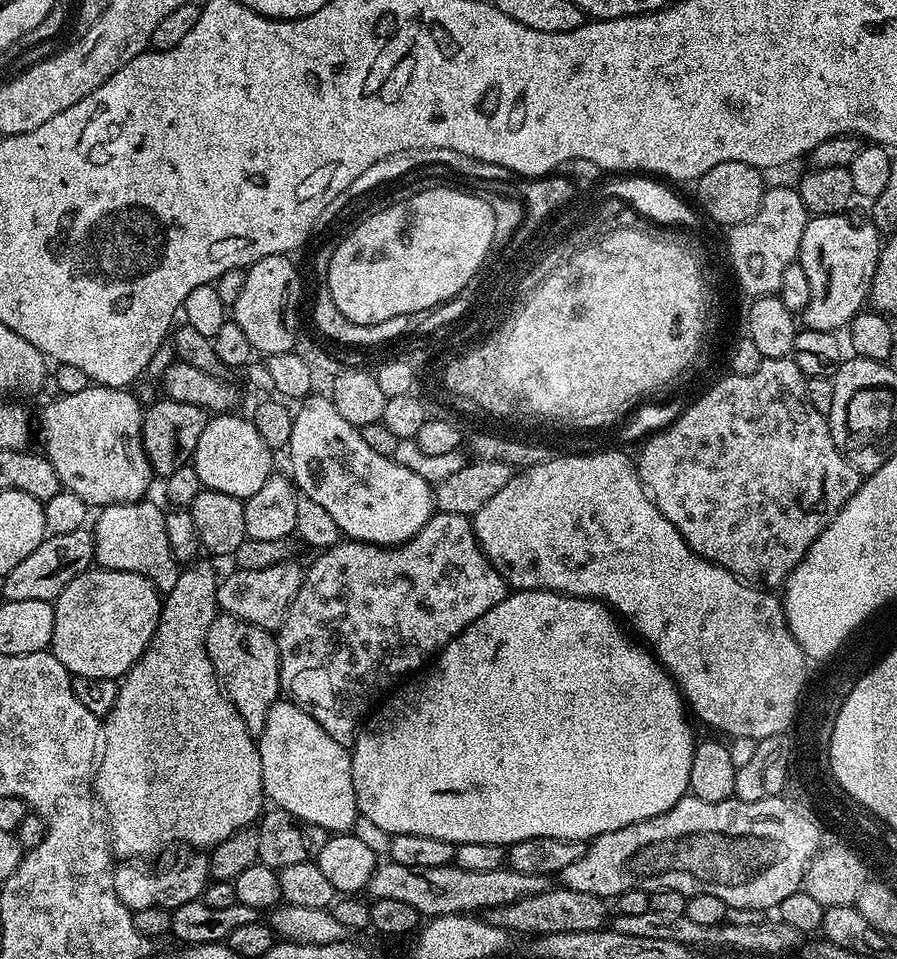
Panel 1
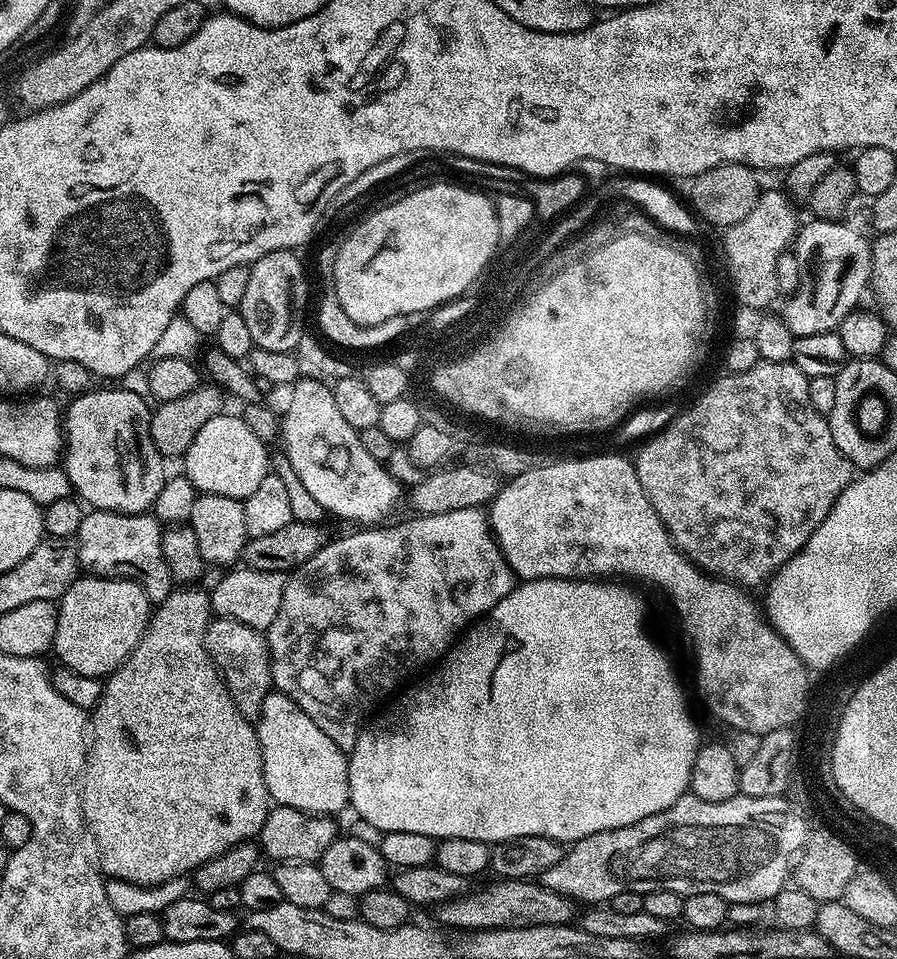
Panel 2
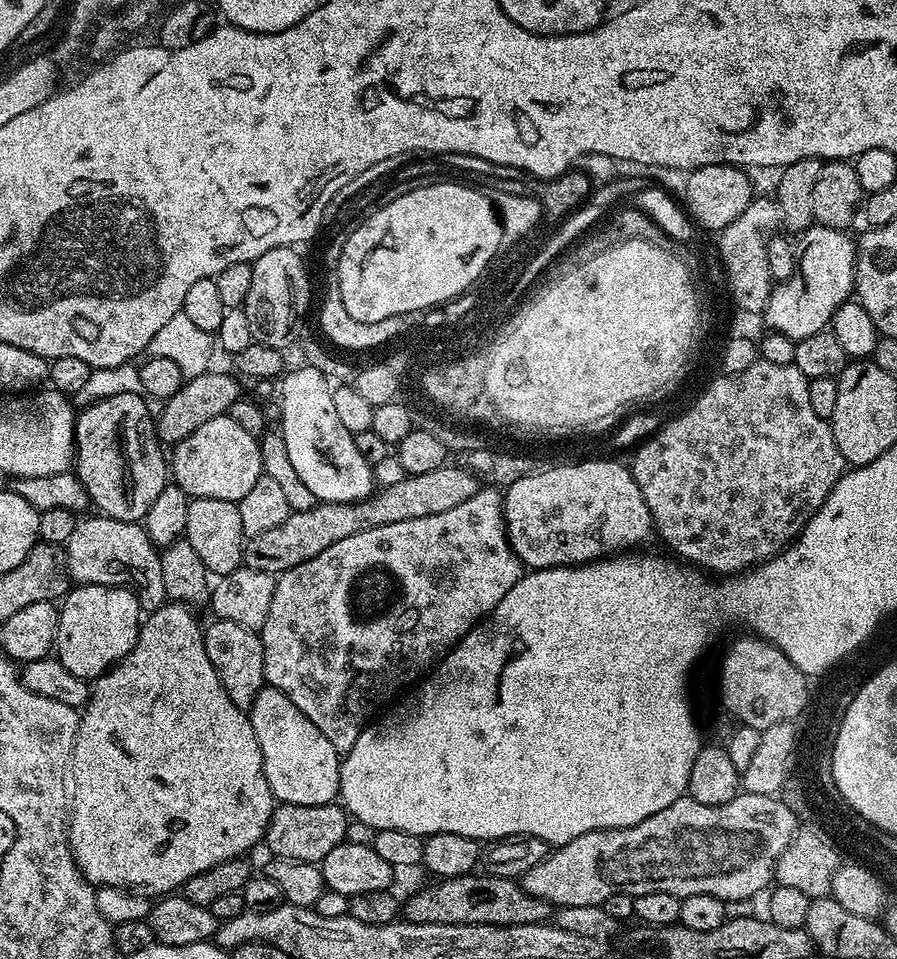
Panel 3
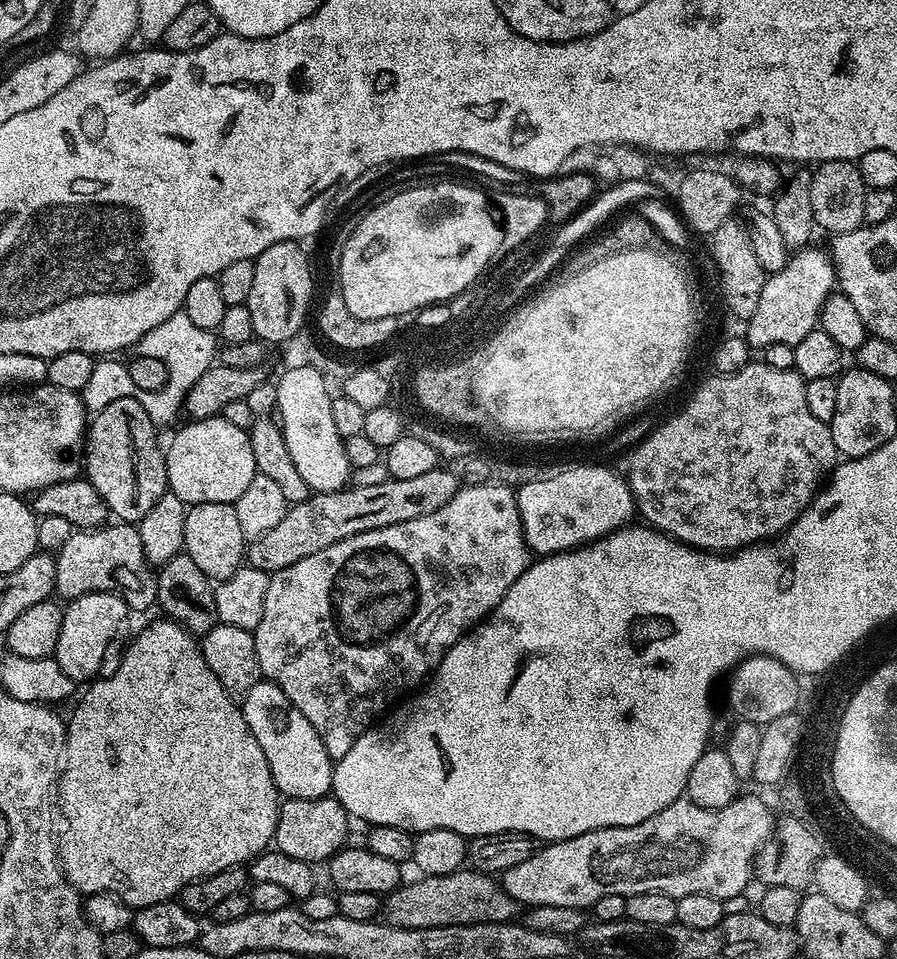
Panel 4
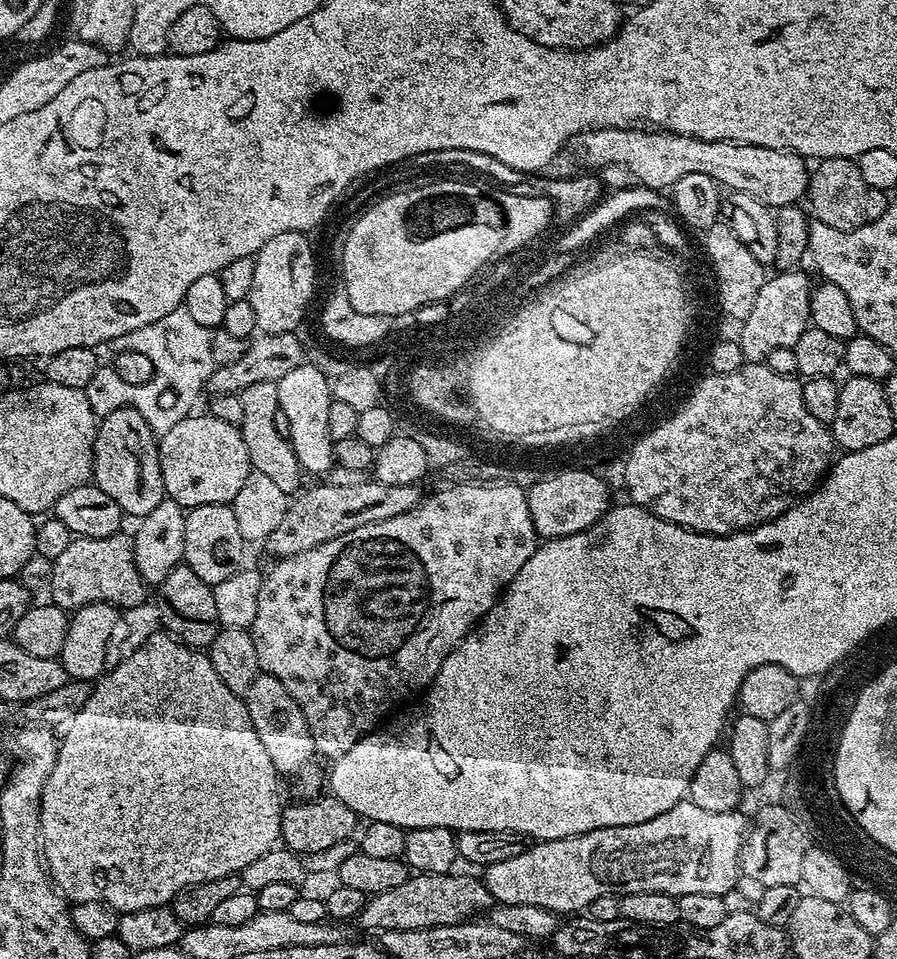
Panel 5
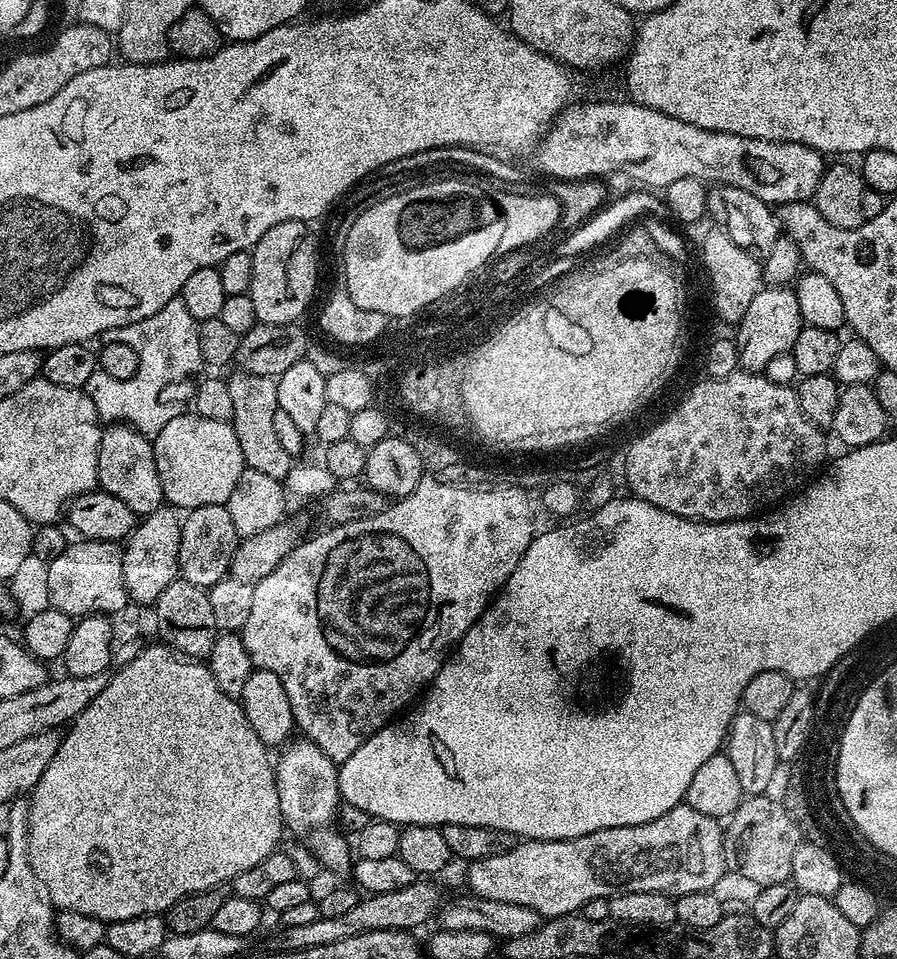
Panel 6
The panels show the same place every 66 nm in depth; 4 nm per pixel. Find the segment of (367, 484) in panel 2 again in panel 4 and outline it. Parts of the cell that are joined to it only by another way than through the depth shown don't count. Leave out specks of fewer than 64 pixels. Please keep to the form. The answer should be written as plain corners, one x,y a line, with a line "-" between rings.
300,366
297,369
284,368
276,385
276,412
281,432
286,438
286,450
290,450
290,458
294,458
294,466
298,474
302,474
306,486
312,492
337,492
339,488
347,488
354,471
352,464
346,458
344,437
338,434
334,426
334,417
330,406
333,393
328,392
329,381
318,370
310,366

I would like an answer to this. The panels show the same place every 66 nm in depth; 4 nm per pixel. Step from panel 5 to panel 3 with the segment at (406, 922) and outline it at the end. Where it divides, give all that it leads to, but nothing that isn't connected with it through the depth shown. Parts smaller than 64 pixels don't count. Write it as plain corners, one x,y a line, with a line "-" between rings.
469,874
455,876
449,880
432,882
429,888
420,888
402,904
403,919
423,924
489,924
490,926
530,926
545,923
553,915
553,905
542,898
534,898
534,894
526,894
523,883
487,874

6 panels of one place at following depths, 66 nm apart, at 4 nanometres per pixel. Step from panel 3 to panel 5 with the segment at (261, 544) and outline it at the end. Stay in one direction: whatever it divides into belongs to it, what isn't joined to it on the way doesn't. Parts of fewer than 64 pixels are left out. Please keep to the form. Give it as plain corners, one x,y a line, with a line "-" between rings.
374,478
364,479
368,480
361,484
316,484
313,488
305,487
289,503
282,523
263,540
262,548
272,558
285,560
294,554
302,554
302,550
314,550
314,546
322,546
322,542
330,542
330,538
338,538
338,534
350,534
350,530
358,530
358,526
398,518
398,514
414,510
414,506
421,502
420,484
386,486

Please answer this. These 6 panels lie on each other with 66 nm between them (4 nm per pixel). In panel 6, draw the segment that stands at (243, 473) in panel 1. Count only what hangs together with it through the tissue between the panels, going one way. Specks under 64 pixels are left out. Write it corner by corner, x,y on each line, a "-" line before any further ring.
195,414
173,415
172,420
166,422
166,426
162,426
162,430
152,440
152,449
165,501
177,510
227,504
230,490
234,490
234,486
238,486
238,478
245,470
242,446
238,446
238,438
234,434
231,423
210,422
210,418
202,418

